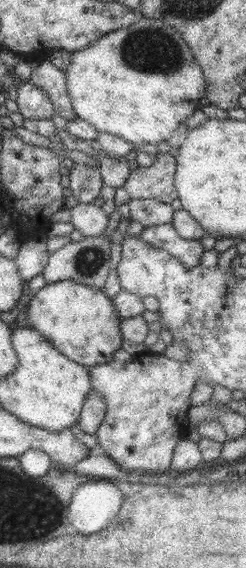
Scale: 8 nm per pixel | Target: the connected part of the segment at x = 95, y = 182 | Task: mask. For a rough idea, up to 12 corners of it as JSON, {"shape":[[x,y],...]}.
{"shape":[[73,163],[68,188],[92,203],[103,184],[98,166]]}

